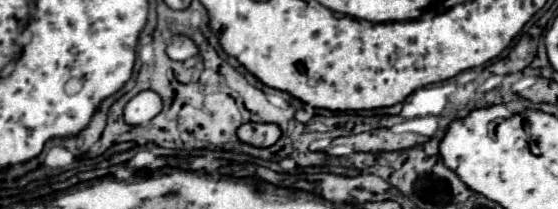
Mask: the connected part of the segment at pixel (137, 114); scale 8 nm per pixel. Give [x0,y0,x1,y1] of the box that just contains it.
[125,91,161,125]

